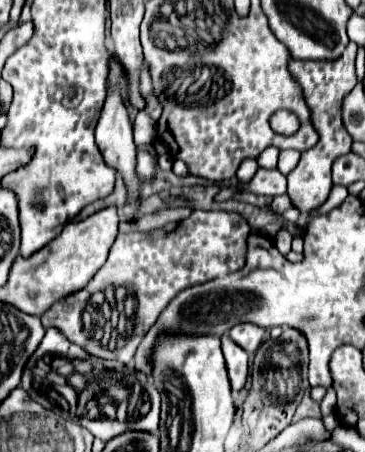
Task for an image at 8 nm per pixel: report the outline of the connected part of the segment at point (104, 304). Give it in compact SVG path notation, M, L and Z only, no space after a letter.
M195 210L189 218L151 232L119 233L107 262L93 280L83 290L53 304L41 316L41 322L59 328L71 342L95 352L99 358L127 364L171 298L189 286L245 266L249 234L251 228L241 214L221 210Z

